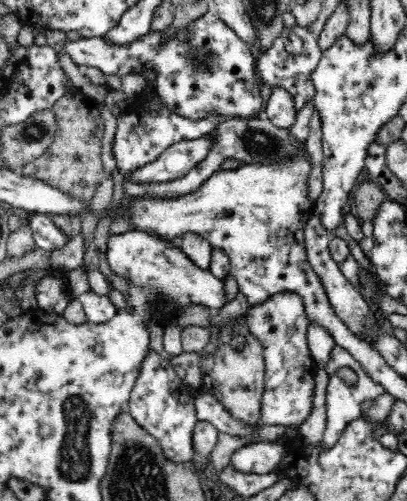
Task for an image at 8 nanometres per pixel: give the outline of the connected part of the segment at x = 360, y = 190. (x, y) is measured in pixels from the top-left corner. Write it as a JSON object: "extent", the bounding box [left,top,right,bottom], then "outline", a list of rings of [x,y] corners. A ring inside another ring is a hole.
{"extent":[350,181,387,223],"outline":[[[372,181],[361,182],[350,195],[354,199],[356,216],[362,223],[374,221],[378,208],[382,206],[381,202],[387,199],[382,187]]]}

